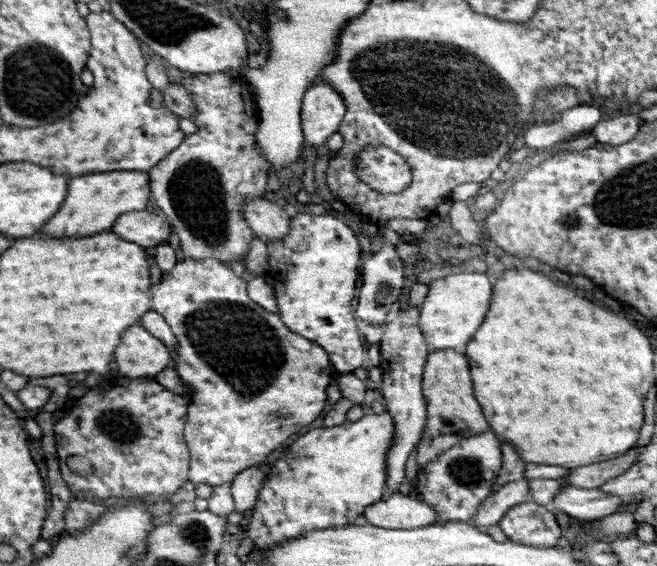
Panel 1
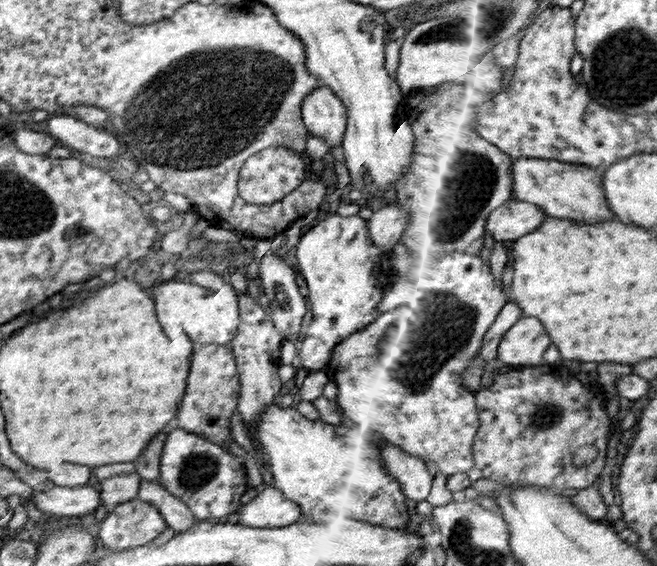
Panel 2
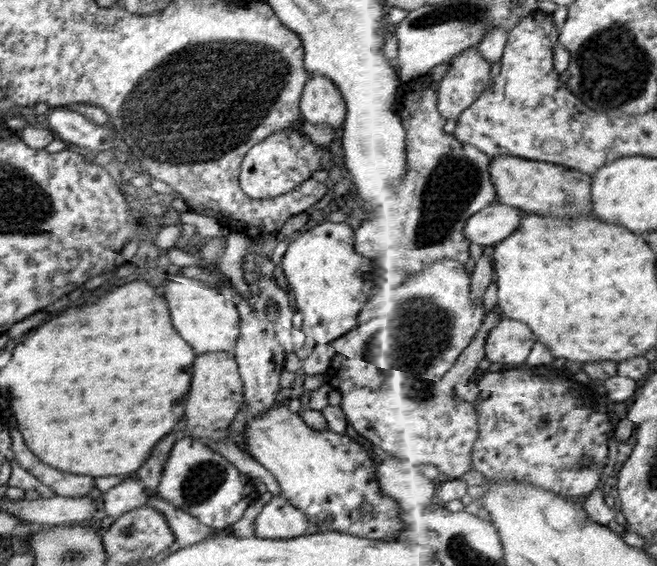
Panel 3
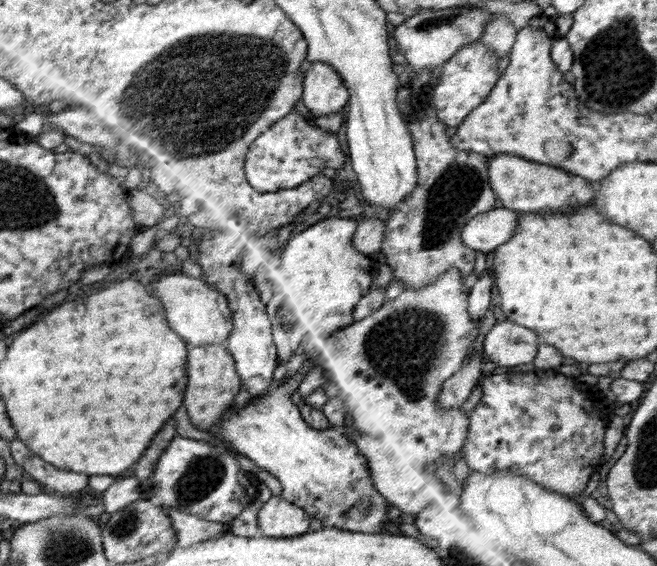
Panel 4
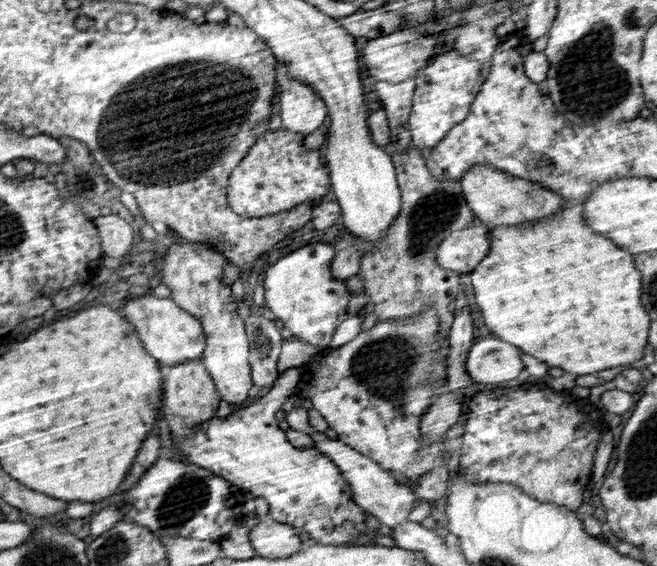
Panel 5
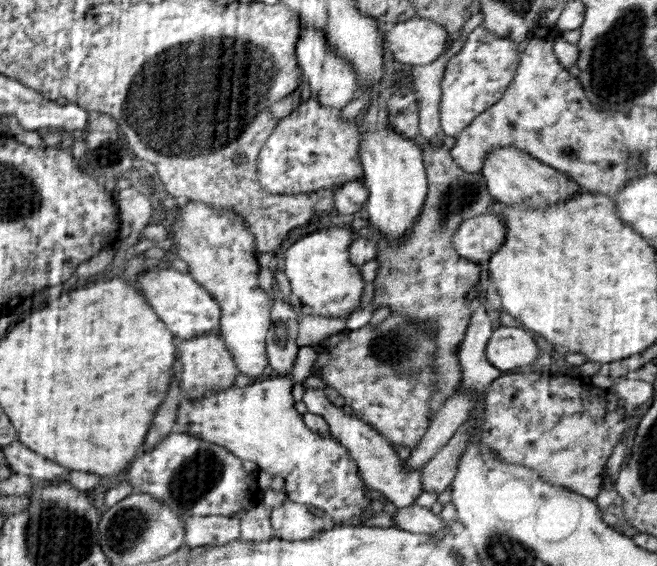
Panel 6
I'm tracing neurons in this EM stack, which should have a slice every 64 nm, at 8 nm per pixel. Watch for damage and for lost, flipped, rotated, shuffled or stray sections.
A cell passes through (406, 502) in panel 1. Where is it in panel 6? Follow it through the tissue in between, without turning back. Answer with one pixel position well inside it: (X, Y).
(290, 521)

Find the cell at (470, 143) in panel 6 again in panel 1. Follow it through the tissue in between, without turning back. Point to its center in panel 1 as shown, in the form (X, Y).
(113, 128)

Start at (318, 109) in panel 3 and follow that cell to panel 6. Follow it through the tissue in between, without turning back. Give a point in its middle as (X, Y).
(334, 84)

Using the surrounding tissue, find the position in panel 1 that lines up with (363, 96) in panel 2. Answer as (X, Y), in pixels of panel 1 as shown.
(286, 86)

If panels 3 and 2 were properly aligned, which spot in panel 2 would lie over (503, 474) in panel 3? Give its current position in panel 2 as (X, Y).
(503, 467)

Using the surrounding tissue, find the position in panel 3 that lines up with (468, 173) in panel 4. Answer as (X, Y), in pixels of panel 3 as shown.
(464, 169)

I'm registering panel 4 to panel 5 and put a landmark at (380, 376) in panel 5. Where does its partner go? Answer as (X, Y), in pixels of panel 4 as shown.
(394, 355)

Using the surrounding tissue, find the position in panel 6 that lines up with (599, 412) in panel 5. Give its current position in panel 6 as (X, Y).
(615, 403)

